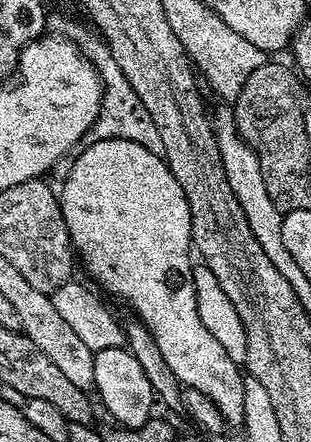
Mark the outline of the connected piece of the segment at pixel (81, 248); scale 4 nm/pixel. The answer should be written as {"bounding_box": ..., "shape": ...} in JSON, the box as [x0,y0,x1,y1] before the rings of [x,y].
{"bounding_box":[58,140,245,425],"shape":[[[106,140],[81,147],[77,161],[70,174],[58,188],[62,218],[72,239],[72,247],[84,259],[88,272],[109,292],[120,300],[128,300],[133,313],[154,334],[162,358],[166,358],[170,370],[184,388],[202,390],[218,406],[224,415],[225,425],[243,425],[245,373],[226,354],[226,346],[206,330],[198,314],[198,298],[192,277],[194,249],[192,246],[192,223],[190,206],[178,178],[174,178],[163,156],[152,154],[144,144],[126,140]]]}

